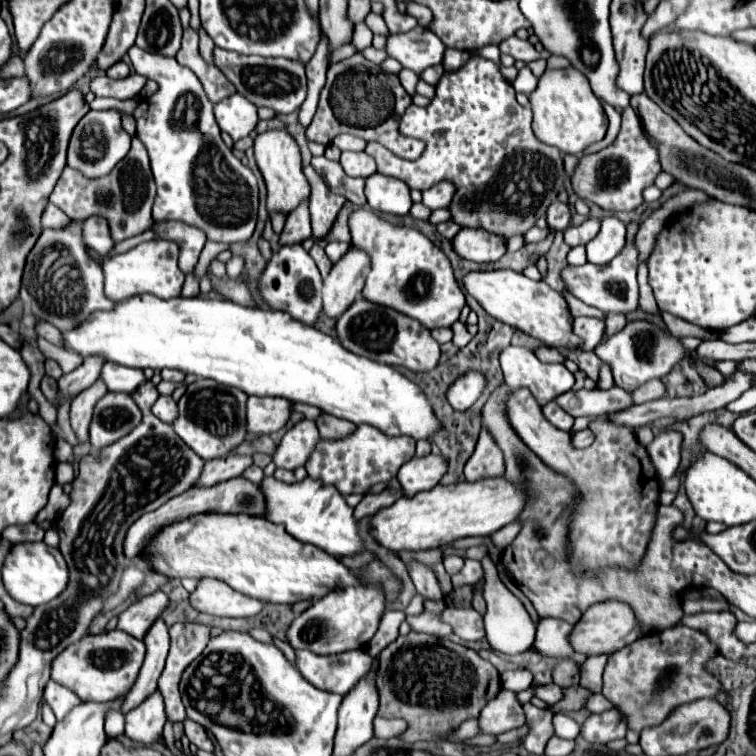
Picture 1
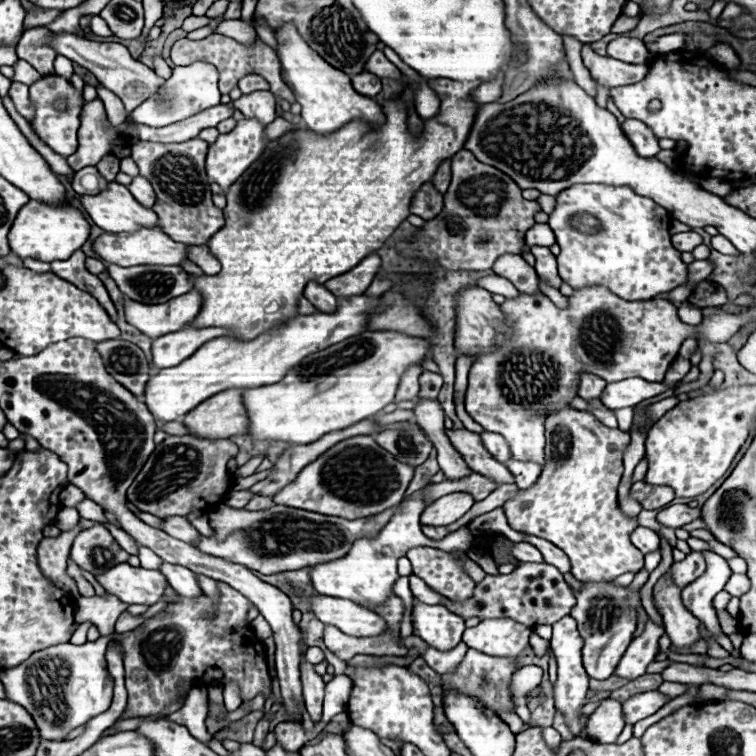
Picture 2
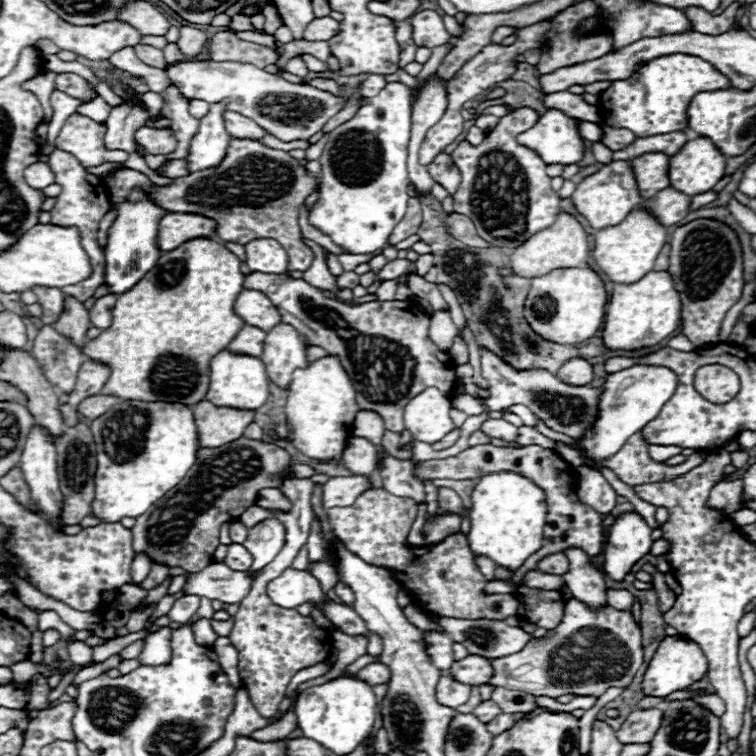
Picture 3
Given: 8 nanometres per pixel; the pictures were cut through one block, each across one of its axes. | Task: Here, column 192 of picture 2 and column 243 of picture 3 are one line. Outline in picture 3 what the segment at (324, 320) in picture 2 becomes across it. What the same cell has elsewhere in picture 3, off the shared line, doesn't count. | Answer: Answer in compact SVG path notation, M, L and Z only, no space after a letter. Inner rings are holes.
M228 350L212 358L212 386L208 388L206 400L216 406L232 406L242 410L256 410L268 400L268 374L260 358L248 354L232 354Z

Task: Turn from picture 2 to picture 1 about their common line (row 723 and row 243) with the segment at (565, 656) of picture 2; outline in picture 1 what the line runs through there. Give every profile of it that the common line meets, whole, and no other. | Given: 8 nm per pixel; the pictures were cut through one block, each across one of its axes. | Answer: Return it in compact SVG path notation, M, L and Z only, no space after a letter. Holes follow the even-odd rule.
M588 218L580 226L570 226L564 230L564 242L568 246L578 246L578 244L588 244L600 230L600 220L598 218Z

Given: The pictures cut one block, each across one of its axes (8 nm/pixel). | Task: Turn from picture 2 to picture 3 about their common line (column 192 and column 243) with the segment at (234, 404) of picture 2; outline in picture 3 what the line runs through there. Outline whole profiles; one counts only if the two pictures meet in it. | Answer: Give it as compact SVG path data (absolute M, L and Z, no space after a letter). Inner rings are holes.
M204 400L194 406L194 420L200 434L202 448L218 448L240 438L248 424L254 422L256 410L238 410L228 406L214 406Z

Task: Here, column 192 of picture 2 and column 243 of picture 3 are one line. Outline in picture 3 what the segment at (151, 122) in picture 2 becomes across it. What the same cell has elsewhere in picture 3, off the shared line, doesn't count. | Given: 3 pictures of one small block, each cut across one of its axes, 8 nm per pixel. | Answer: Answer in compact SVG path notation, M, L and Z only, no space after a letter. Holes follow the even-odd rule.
M190 60L168 68L166 74L186 98L204 100L208 104L228 102L228 110L254 118L254 122L258 122L266 132L284 142L308 140L328 122L328 114L330 110L334 114L334 106L340 102L346 104L344 96L334 96L310 84L292 84L276 74L268 74L262 68L244 62Z

